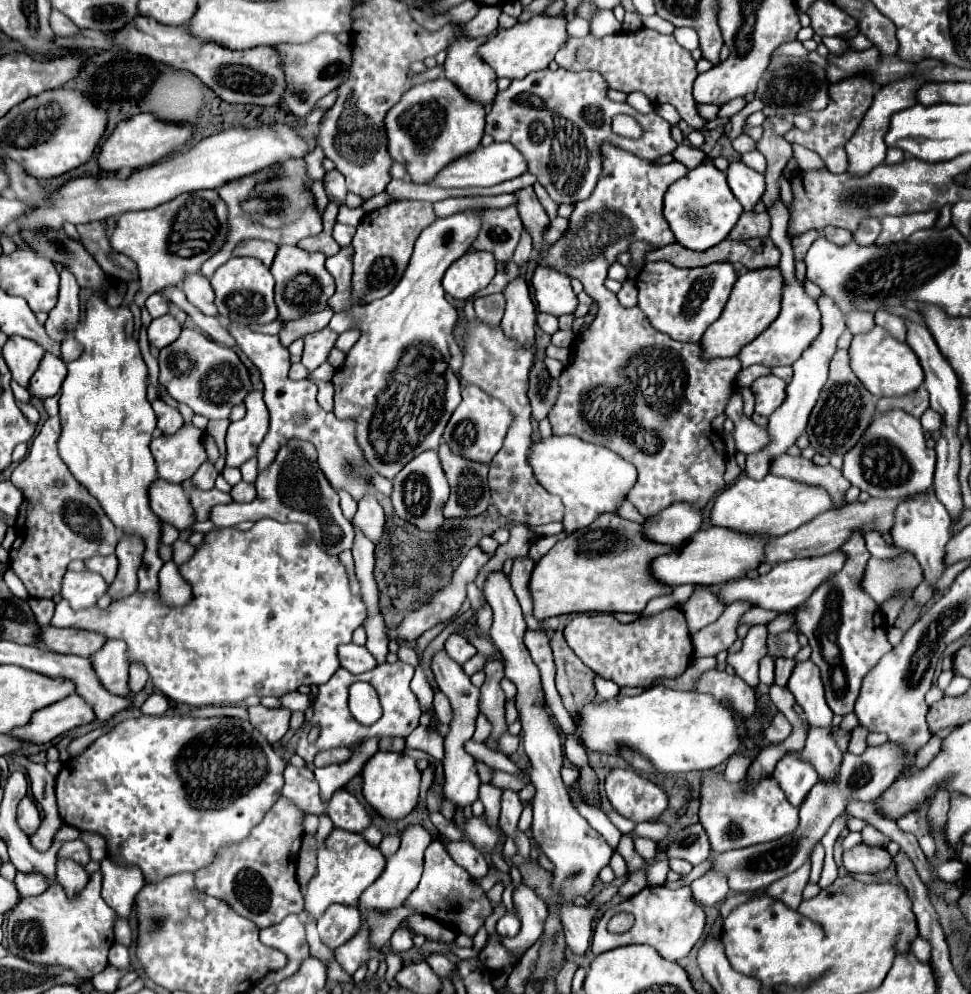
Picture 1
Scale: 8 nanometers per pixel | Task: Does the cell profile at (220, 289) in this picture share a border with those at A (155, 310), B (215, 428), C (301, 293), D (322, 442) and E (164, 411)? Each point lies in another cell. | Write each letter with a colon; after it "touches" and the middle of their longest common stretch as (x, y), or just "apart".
A: apart
B: apart
C: touches (274, 292)
D: touches (239, 323)
E: apart

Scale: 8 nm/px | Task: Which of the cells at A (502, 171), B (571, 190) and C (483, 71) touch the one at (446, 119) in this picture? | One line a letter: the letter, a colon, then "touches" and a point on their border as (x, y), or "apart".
A: touches (452, 163)
B: touches (484, 123)
C: touches (461, 91)

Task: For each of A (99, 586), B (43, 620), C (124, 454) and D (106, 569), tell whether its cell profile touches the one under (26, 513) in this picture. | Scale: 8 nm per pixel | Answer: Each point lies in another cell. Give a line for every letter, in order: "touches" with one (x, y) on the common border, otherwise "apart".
A: touches (61, 580)
B: touches (39, 597)
C: touches (80, 482)
D: touches (99, 555)

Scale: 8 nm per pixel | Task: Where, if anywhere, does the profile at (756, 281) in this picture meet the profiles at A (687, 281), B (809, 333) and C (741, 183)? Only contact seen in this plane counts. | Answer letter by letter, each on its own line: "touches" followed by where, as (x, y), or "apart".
A: touches (722, 310)
B: touches (775, 317)
C: apart

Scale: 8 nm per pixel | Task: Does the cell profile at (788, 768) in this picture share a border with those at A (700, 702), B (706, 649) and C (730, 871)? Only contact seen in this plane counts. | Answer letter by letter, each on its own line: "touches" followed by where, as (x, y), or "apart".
A: apart
B: apart
C: touches (808, 792)

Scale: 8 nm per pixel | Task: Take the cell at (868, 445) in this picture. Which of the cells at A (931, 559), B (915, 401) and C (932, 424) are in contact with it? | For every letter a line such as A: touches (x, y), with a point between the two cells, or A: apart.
A: touches (913, 495)
B: touches (899, 408)
C: touches (921, 425)

